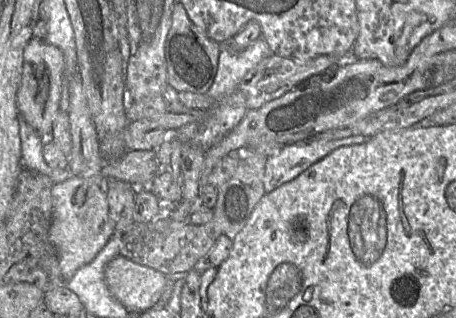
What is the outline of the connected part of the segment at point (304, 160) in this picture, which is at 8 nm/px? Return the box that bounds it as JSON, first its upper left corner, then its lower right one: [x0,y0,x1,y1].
[264,135,372,193]

